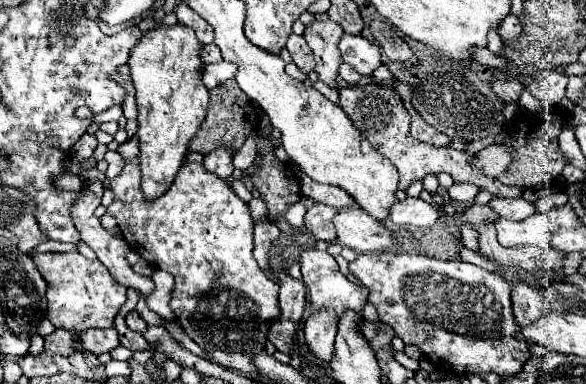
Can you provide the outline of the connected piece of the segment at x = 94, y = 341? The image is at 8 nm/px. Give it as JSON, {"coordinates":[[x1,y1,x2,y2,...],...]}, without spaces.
{"coordinates":[[115,327,109,329,93,329,93,331,83,331,79,333,79,349,101,355,109,353,115,347,119,347,119,333]]}

